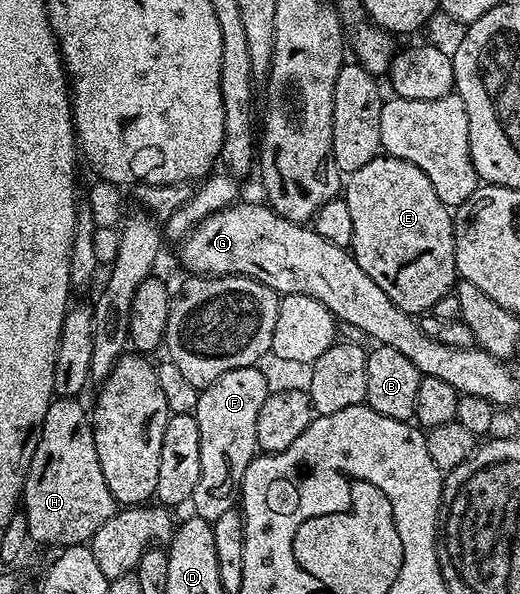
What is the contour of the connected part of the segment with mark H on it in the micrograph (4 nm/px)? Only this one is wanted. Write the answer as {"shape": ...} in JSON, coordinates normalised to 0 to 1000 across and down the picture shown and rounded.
{"shape":[[[106,670],[98,677],[92,695],[85,695],[81,727],[73,731],[73,747],[50,798],[50,815],[38,842],[40,865],[54,877],[58,907],[73,914],[112,914],[110,918],[163,916],[215,870],[223,848],[208,823],[208,810],[200,810],[200,790],[192,790],[192,769],[185,769],[185,742],[175,700],[150,680],[148,670]]]}

